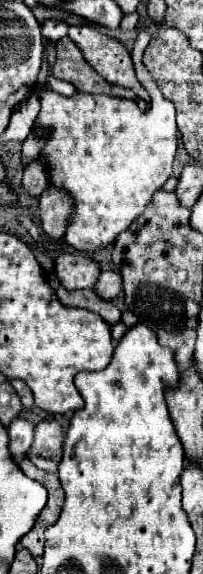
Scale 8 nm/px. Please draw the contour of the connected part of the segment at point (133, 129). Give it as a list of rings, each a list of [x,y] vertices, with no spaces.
[[[48,63],[42,65],[38,75],[42,111],[36,127],[52,129],[40,155],[48,159],[50,183],[66,189],[74,197],[76,213],[70,217],[64,241],[78,251],[92,253],[110,245],[118,233],[126,231],[144,213],[152,195],[172,175],[172,161],[178,147],[176,109],[162,97],[144,65],[140,63],[136,69],[142,87],[152,99],[148,111],[140,111],[132,99],[90,93],[64,97],[50,91],[46,89]]]

